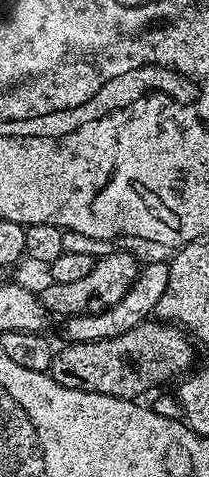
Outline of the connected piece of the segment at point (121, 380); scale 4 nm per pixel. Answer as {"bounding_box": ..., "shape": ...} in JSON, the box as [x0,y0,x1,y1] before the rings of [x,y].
{"bounding_box":[49,319,189,401],"shape":[[[147,319],[132,327],[132,331],[124,331],[124,335],[112,339],[63,344],[63,349],[59,348],[54,354],[49,375],[65,389],[103,393],[122,401],[133,401],[139,396],[137,393],[146,393],[170,381],[174,373],[181,371],[182,356],[189,351],[189,343],[185,332],[157,319]]]}

